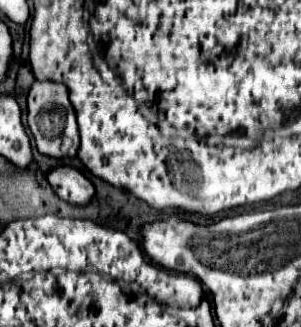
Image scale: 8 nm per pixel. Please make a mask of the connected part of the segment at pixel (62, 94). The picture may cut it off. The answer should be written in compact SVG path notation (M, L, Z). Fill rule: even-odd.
M34 79L28 91L28 127L36 139L36 147L40 153L52 155L56 159L66 157L66 155L68 157L76 155L76 149L80 143L76 113L68 99L68 89L62 83Z

